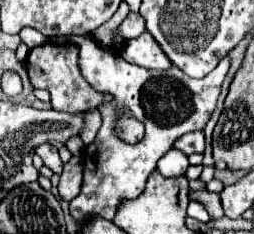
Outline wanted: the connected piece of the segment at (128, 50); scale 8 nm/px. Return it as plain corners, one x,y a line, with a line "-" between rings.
144,32
138,38
128,40
122,50
122,58
144,68
160,68
160,70
172,68
172,62
168,60
168,56
152,38
150,32

